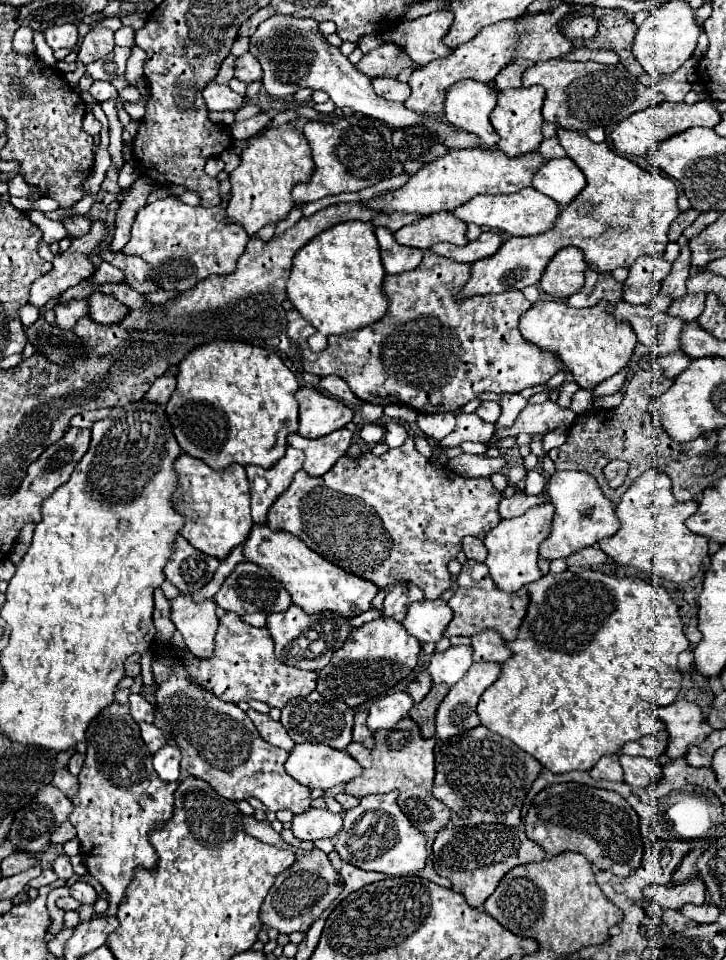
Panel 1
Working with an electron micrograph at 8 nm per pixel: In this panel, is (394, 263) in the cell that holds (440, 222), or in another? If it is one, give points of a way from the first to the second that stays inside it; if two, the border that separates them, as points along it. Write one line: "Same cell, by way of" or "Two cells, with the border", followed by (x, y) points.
Two cells, with the border (392, 233), (397, 243), (400, 243), (401, 245), (407, 247), (424, 250)

